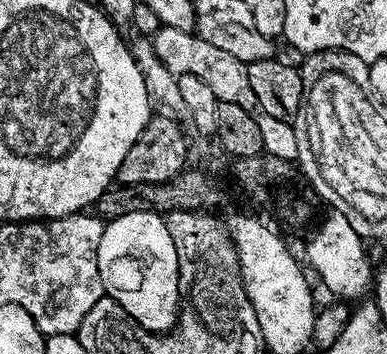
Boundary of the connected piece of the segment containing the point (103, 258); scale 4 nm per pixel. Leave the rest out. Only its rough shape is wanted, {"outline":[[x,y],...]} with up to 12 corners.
{"outline":[[164,215],[111,220],[104,294],[157,333],[175,322],[180,274]]}

